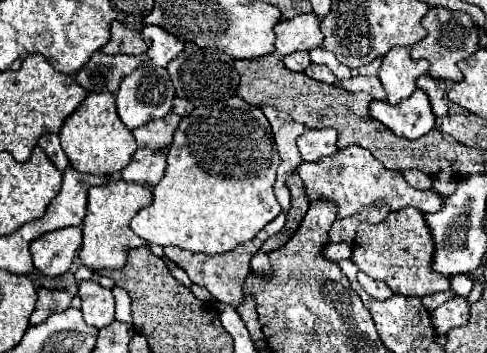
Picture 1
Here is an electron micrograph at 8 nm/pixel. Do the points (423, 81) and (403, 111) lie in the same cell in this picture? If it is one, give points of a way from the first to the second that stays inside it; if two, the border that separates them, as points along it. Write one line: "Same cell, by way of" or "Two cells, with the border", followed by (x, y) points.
Two cells, with the border (417, 87), (420, 90), (426, 92), (428, 98), (430, 99), (432, 110), (434, 111), (434, 114), (437, 117)

